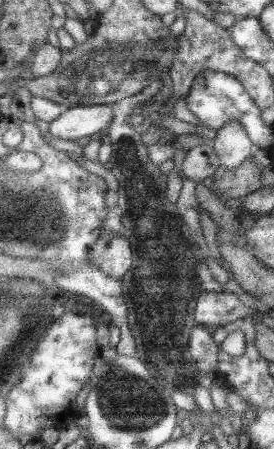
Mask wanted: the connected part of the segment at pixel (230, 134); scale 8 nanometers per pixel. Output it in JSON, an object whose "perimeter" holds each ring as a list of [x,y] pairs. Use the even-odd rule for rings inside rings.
{"perimeter":[[[236,120],[222,124],[210,143],[219,167],[228,170],[238,167],[258,150],[252,145],[242,123]]]}

